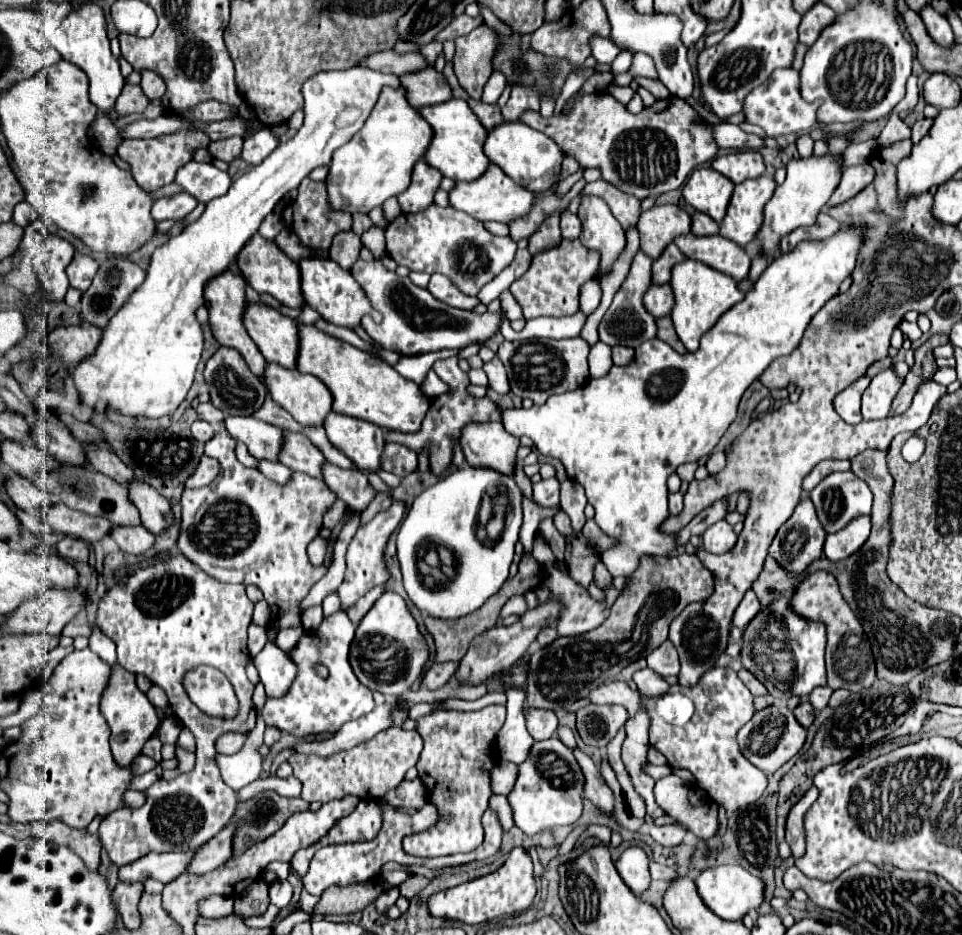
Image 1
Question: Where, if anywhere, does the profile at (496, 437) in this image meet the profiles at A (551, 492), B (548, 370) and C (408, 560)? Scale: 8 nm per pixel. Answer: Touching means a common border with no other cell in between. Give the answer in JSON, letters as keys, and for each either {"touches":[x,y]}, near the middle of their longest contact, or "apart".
{"A":"apart","B":"apart","C":{"touches":[489,470]}}

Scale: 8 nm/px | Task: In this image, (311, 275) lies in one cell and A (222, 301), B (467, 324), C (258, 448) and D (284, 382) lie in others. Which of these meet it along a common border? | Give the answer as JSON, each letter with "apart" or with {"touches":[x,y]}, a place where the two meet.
{"A":"apart","B":{"touches":[366,297]},"C":"apart","D":"apart"}

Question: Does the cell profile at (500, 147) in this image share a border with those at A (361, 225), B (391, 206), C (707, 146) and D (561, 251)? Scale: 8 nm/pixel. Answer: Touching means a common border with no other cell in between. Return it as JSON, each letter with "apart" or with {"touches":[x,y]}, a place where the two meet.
{"A":"apart","B":"apart","C":{"touches":[545,134]},"D":"apart"}

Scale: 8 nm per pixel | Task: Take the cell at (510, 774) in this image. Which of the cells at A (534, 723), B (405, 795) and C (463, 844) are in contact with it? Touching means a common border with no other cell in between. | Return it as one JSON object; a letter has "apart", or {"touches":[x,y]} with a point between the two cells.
{"A":"apart","B":"apart","C":{"touches":[491,776]}}

